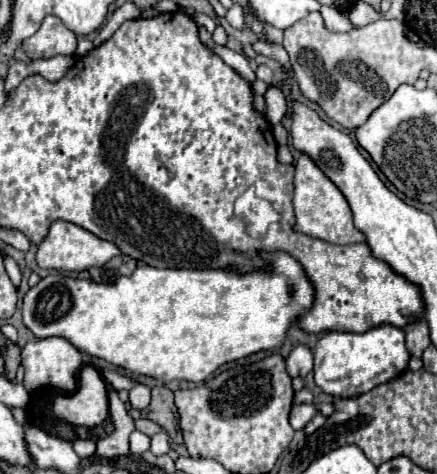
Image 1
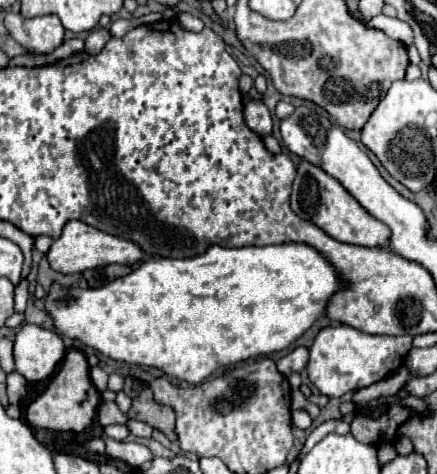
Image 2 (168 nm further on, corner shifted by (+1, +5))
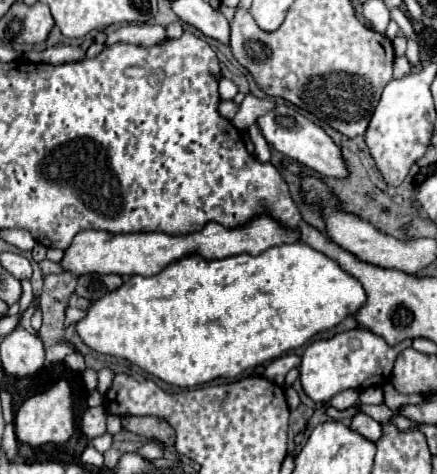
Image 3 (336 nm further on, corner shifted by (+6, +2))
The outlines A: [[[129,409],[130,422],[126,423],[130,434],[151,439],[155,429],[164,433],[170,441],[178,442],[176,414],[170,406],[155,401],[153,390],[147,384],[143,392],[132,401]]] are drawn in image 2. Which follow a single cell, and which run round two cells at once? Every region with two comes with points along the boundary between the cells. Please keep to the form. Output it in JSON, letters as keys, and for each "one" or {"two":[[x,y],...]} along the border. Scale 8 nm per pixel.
{"A":{"two":[[130,419],[143,420],[154,429]]}}

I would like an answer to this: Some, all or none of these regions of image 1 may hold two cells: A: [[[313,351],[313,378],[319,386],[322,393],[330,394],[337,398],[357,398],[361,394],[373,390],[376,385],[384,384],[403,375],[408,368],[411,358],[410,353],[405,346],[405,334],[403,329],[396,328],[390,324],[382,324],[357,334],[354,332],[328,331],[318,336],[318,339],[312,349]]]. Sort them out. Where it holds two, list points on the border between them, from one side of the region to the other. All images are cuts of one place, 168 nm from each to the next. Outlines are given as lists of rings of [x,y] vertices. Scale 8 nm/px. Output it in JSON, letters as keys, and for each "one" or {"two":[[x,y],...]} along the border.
{"A":"one"}

